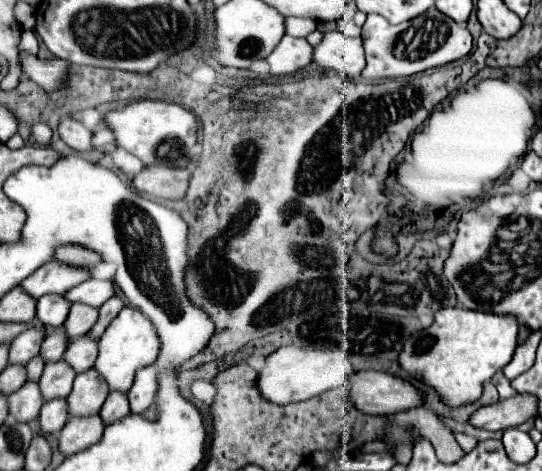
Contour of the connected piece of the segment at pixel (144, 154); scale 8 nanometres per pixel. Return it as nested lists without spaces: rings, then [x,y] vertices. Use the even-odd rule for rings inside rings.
[[[138,100],[104,116],[112,130],[116,146],[138,156],[146,166],[186,166],[188,142],[196,142],[196,118],[190,110],[162,100]],[[190,132],[190,134],[188,134]]]

